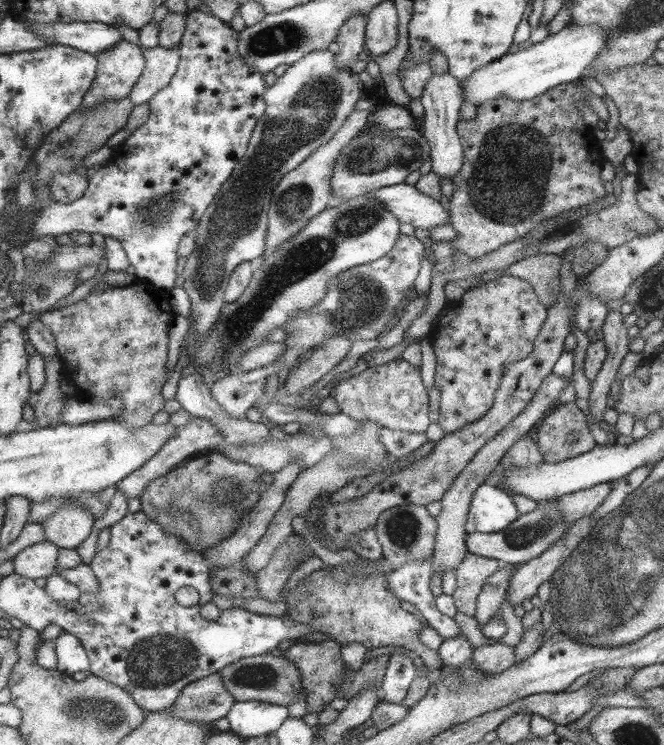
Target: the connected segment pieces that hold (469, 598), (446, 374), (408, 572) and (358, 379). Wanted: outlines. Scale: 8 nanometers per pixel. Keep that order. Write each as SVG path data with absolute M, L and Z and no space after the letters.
M468 553L455 570L457 583L453 596L456 609L466 616L475 617L478 596L488 578L505 566L499 560Z
M502 275L501 277L497 277L493 281L489 281L488 283L484 283L475 289L470 289L470 291L466 291L459 302L453 303L456 307L456 313L454 319L448 323L446 326L435 326L431 330L431 333L428 335L430 342L434 342L434 352L436 354L436 388L440 389L440 414L438 419L438 426L442 428L445 434L452 434L453 432L459 431L461 428L466 427L468 424L472 424L477 420L483 418L489 411L491 411L491 407L495 404L495 394L499 390L499 386L502 383L503 376L507 370L507 367L510 367L512 364L527 359L528 356L531 355L532 352L535 351L535 342L539 336L539 333L543 330L543 325L546 323L546 308L538 302L538 294L534 294L534 290L530 288L530 283L528 281L524 282L520 277L510 276L510 275Z
M430 558L407 562L402 568L387 574L389 588L400 601L414 605L418 609L417 615L424 616L429 625L444 639L460 636L458 623L438 611L435 596L430 591L433 570L434 561Z
M404 360L367 369L362 374L351 373L331 391L340 413L354 420L380 423L382 427L404 432L424 432L430 424L428 390L422 384L420 372Z

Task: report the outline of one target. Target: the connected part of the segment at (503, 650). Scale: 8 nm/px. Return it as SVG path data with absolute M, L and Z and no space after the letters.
M494 643L494 645L481 645L473 649L470 659L480 672L486 675L503 673L516 662L515 647L506 643Z

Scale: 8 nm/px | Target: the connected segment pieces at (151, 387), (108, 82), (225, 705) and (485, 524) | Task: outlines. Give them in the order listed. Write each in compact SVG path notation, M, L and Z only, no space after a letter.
M136 279L131 285L125 287L109 286L107 289L103 291L93 289L89 297L86 297L81 301L74 303L73 305L68 305L67 307L63 307L61 309L55 309L42 313L40 316L40 321L44 323L44 325L48 329L50 329L53 335L57 338L58 355L62 359L62 363L64 364L64 372L68 372L68 375L72 377L72 381L76 383L76 386L78 386L81 390L86 392L86 398L90 398L92 400L100 400L100 402L108 402L108 400L112 400L112 396L114 396L114 398L120 398L120 400L122 400L122 409L120 409L120 411L117 412L117 414L107 419L114 419L115 421L120 421L121 423L124 423L127 427L133 429L133 428L140 428L143 427L145 424L148 424L148 422L152 420L152 416L154 416L154 414L156 414L158 410L162 410L162 408L164 408L164 398L162 398L162 386L164 386L164 382L166 382L166 376L168 376L168 366L166 366L166 364L168 364L168 328L170 328L170 322L174 320L174 312L172 312L172 309L173 307L170 301L170 291L166 289L159 289L158 287L148 283L147 281Z
M122 39L106 52L97 54L100 61L99 75L82 109L130 94L145 67L143 49Z
M214 673L184 687L173 708L175 716L183 717L184 720L210 724L226 717L235 702L235 697L227 691L223 680Z
M481 484L473 494L465 530L468 533L493 533L504 530L516 520L518 512L505 490Z

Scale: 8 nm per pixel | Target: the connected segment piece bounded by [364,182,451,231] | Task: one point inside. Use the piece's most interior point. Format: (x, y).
(413, 207)

